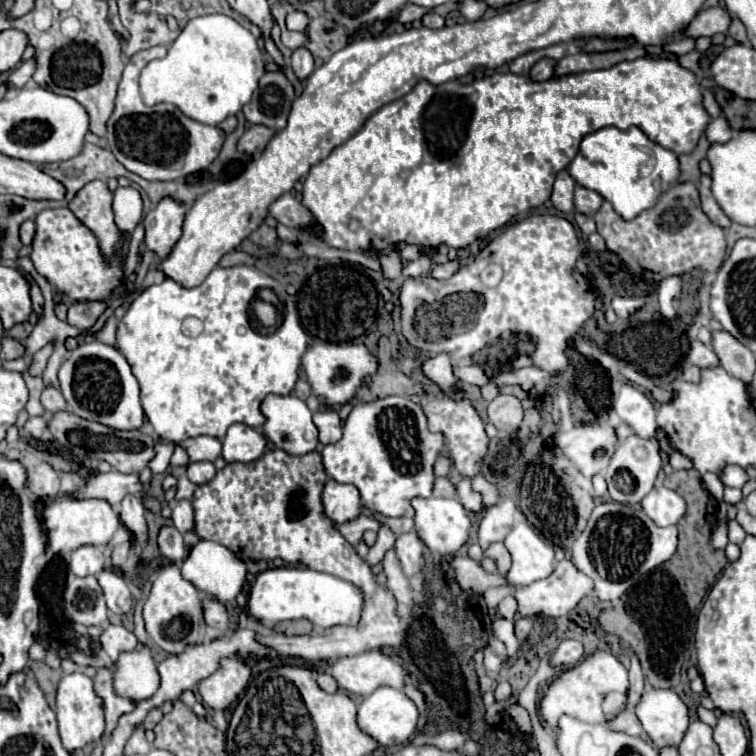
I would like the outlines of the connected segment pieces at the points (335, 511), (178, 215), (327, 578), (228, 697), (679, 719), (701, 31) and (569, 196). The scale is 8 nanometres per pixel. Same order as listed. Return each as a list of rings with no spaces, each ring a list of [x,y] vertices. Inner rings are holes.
[[[327,480],[325,490],[323,490],[323,506],[325,514],[335,522],[351,522],[361,516],[361,500],[359,500],[359,490],[353,484],[341,484],[335,480]]]
[[[165,196],[143,218],[145,244],[159,258],[165,258],[171,252],[171,248],[175,246],[175,242],[179,240],[183,216],[185,216],[185,204],[179,204],[175,198]]]
[[[305,566],[271,568],[257,574],[247,596],[247,612],[265,624],[305,618],[319,628],[331,628],[337,624],[353,626],[359,622],[361,606],[363,594],[355,584]]]
[[[223,658],[219,670],[199,682],[199,694],[207,708],[223,712],[243,696],[249,680],[251,668],[243,660]]]
[[[673,690],[643,692],[635,714],[657,748],[679,746],[689,726],[689,710]]]
[[[707,8],[701,10],[681,32],[683,38],[701,38],[713,36],[717,32],[727,32],[729,28],[729,14],[723,8]]]
[[[567,170],[559,172],[553,186],[553,194],[551,194],[551,202],[559,212],[571,212],[575,208],[573,190],[575,190],[575,180],[571,178],[571,174]]]

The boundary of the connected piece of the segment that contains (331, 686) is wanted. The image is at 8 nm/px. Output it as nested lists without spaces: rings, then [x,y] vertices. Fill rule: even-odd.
[[[323,672],[323,674],[317,676],[317,684],[319,684],[319,688],[325,690],[325,692],[335,692],[335,690],[339,688],[337,682],[335,682],[335,678],[333,678],[331,674],[327,674],[327,672]]]

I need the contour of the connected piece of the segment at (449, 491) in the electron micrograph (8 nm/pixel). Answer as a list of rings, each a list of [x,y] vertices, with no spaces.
[[[437,478],[435,484],[433,484],[433,496],[455,498],[455,486],[447,478]]]

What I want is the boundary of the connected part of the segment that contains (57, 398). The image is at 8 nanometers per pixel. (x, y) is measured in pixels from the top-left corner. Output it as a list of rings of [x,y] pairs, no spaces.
[[[45,388],[43,396],[41,396],[41,404],[49,414],[67,410],[67,402],[65,402],[61,390],[57,390],[57,388]]]

